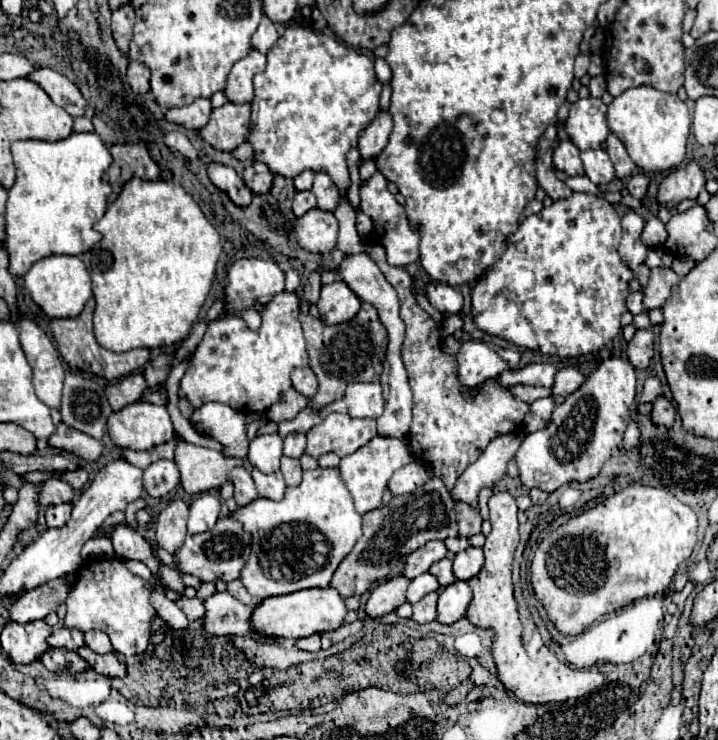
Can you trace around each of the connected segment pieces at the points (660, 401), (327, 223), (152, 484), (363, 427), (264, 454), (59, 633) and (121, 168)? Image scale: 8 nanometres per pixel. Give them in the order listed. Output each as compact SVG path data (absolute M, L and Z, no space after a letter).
M659 396L655 402L653 402L653 410L651 410L651 420L653 424L657 426L665 426L665 428L671 428L673 422L675 422L675 408L671 406L671 402L663 396Z
M319 208L309 210L295 224L297 242L301 248L317 254L327 254L337 244L337 218L333 212L323 212Z
M171 460L153 462L145 470L145 490L151 496L165 496L179 484L179 470Z
M331 412L321 424L307 432L307 454L319 458L335 452L339 458L353 454L377 434L373 418L351 418L349 414Z
M259 434L249 442L247 460L265 474L279 470L281 456L283 456L283 440L277 434Z
M69 628L55 630L47 638L47 642L53 648L65 648L65 650L77 650L77 648L81 648L85 644L83 642L83 632L81 630L69 630Z
M115 144L111 146L113 162L107 168L107 180L113 186L111 200L117 198L123 184L131 178L143 178L143 180L157 180L159 178L159 166L151 160L149 152L141 144Z

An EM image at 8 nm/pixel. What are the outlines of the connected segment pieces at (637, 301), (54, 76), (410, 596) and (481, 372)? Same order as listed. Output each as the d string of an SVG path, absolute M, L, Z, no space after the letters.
M633 292L627 296L627 308L631 314L641 314L645 312L647 308L643 306L643 294L641 292Z
M39 68L39 70L31 72L27 78L35 80L51 96L51 100L55 104L63 106L73 118L85 114L87 100L81 96L79 88L73 82L69 82L63 74L59 74L57 70Z
M425 572L425 574L417 576L415 580L411 580L411 584L409 584L409 588L407 588L407 602L409 602L409 604L415 604L415 602L419 602L425 594L429 594L429 592L433 592L433 590L439 590L439 588L441 588L441 586L439 586L437 578L431 576L429 572Z
M467 340L461 344L459 352L455 354L457 362L457 378L465 388L475 388L485 380L497 378L503 370L507 370L507 362L497 356L483 342Z

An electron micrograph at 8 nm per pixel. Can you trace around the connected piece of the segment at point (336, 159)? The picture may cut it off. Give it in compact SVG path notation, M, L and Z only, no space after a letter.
M299 22L299 26L289 26L285 34L275 42L275 46L267 52L267 68L253 78L253 84L253 126L247 136L247 142L253 146L253 160L265 162L273 174L281 174L285 178L295 178L303 170L311 170L315 174L325 172L335 182L341 198L347 200L351 178L345 154L351 146L357 144L363 126L367 126L367 122L371 122L371 118L375 118L375 114L379 112L381 82L375 76L373 60L369 60L355 48L341 44L337 38L317 34L311 28L303 26L303 22Z

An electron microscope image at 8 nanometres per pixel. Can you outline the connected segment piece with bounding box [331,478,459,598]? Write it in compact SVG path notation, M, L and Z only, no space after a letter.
M431 478L423 488L415 490L413 494L395 496L387 506L375 508L363 514L363 536L353 546L353 550L345 556L331 578L331 588L339 590L343 598L367 592L375 582L389 576L391 566L397 564L401 556L417 550L429 540L443 540L443 538L457 538L457 516L455 516L455 502L443 484L441 478Z

